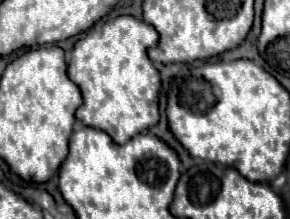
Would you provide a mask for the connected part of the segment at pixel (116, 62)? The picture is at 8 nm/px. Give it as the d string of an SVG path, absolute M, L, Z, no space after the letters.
M117 16L93 26L69 56L69 78L81 88L83 104L77 120L105 130L117 144L125 144L159 122L159 70L147 56L147 48L159 42L157 30L133 16Z

